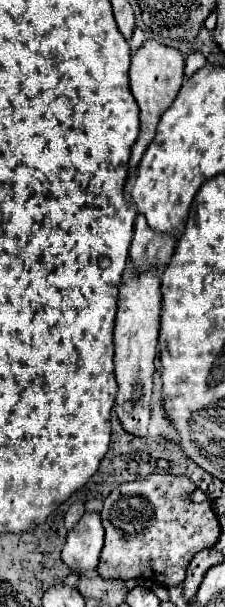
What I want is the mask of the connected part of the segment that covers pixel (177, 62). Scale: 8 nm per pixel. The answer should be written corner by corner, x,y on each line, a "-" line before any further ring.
145,40
143,46
133,54
129,80
131,80
131,92
139,104
139,110
141,110
141,134
139,134
139,138
133,146
133,152
131,152
131,162
129,162
131,176
135,174
135,168
137,168
145,148
149,146
149,142
155,136
155,128
159,124
159,118
173,104
173,100
175,100
175,96
177,96
177,92
185,80
183,66
185,66
183,54
177,48
159,44
157,40

